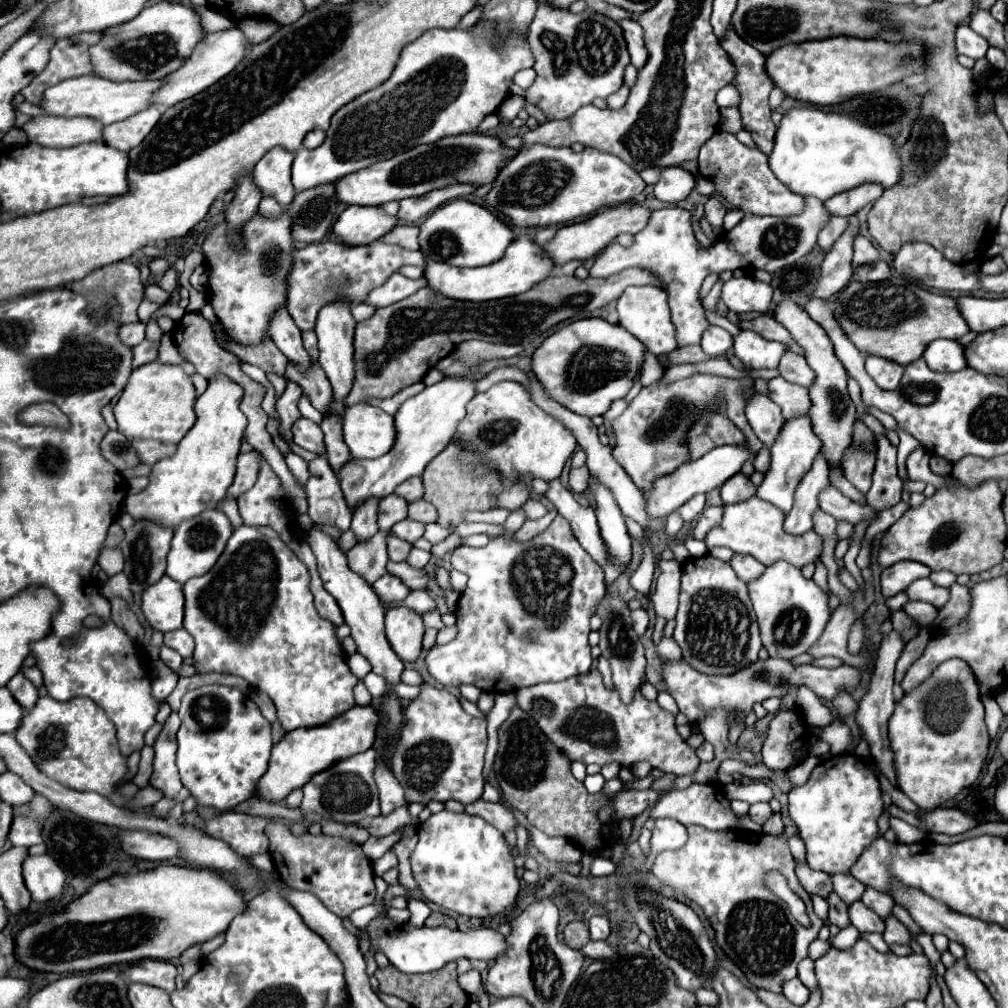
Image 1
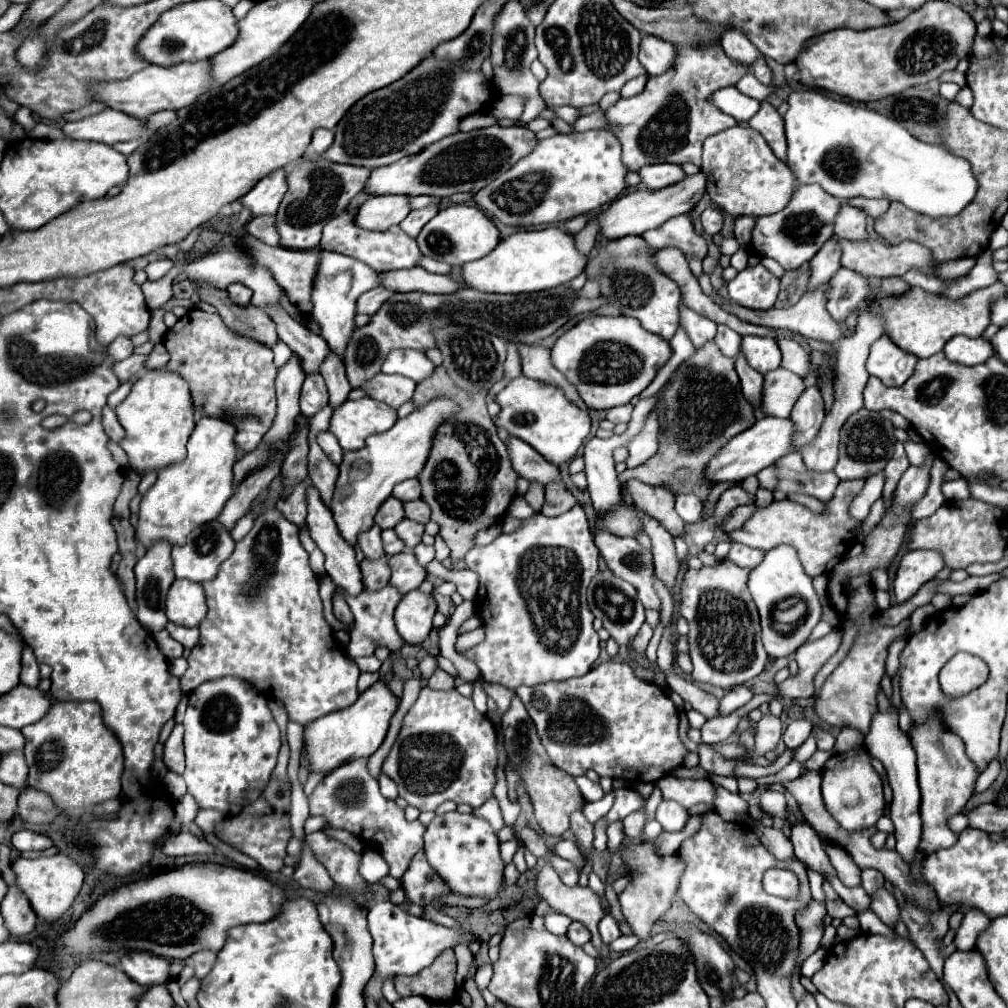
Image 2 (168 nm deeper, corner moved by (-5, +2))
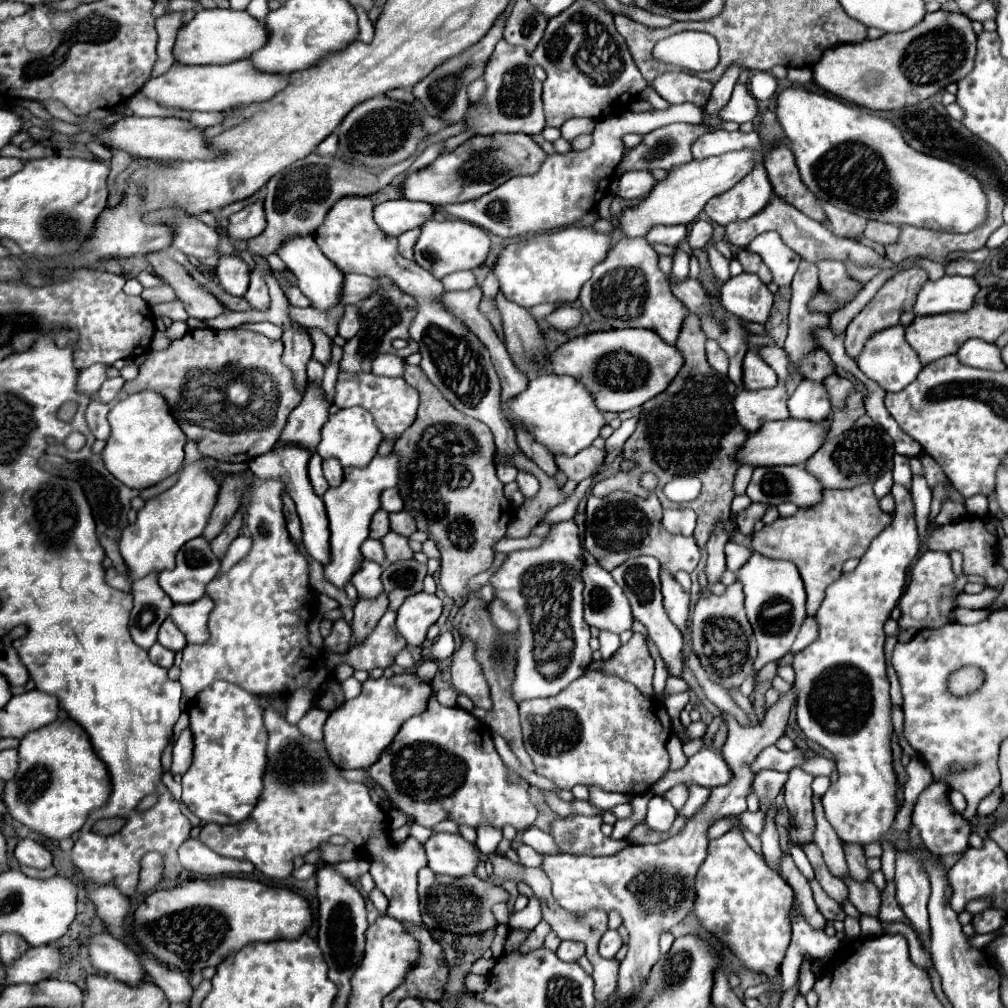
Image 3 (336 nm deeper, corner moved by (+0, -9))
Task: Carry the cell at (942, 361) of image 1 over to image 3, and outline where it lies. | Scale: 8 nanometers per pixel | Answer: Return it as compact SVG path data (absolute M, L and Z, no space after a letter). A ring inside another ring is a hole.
M968 340L962 344L962 348L956 354L962 364L982 368L982 370L1006 370L1006 364L1002 360L1000 348L996 344L984 342L984 340Z

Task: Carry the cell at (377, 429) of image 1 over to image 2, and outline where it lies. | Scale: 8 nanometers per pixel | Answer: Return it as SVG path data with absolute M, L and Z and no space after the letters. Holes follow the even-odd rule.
M363 397L357 401L345 401L335 409L329 431L337 437L343 451L357 451L365 445L365 439L391 429L397 421L397 411L381 401Z

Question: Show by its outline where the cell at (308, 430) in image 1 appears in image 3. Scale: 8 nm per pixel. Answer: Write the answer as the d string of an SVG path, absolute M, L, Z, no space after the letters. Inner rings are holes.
M334 458L324 460L324 476L326 476L326 480L328 480L330 486L340 486L340 482L344 478L344 472L342 472L340 462L336 462Z

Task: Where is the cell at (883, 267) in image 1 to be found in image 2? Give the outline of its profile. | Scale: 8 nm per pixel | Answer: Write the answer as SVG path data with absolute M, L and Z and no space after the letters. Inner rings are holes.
M885 277L885 279L881 279L879 289L883 295L901 295L909 289L909 285L901 277Z

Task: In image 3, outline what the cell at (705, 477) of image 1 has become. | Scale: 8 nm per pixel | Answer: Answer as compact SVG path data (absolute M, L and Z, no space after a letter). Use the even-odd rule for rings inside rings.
M796 418L770 422L770 424L764 424L760 432L748 436L744 448L738 452L736 458L740 464L752 464L752 466L804 464L824 444L824 432L828 432L828 418L822 420L820 424L812 424L812 420L796 420Z

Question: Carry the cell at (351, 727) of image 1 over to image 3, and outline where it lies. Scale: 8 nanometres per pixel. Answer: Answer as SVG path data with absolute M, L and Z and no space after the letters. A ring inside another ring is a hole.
M412 672L394 674L392 678L368 678L362 684L360 696L346 700L340 708L336 708L324 726L324 742L328 746L328 754L340 768L368 768L372 766L382 750L392 742L400 726L420 714L432 696L432 682L424 682Z

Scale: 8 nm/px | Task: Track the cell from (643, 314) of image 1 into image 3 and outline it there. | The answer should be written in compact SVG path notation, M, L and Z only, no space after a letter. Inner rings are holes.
M620 238L608 252L606 260L594 268L592 278L582 286L578 296L580 310L594 322L600 322L606 330L612 328L650 328L660 334L662 340L674 344L688 308L670 292L666 274L658 268L658 254L646 242Z

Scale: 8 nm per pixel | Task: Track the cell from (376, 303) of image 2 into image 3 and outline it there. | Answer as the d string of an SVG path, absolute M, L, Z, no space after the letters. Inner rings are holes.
M346 306L346 314L338 326L338 334L346 340L350 340L352 336L356 336L356 332L360 330L360 322L358 322L358 308L356 306Z

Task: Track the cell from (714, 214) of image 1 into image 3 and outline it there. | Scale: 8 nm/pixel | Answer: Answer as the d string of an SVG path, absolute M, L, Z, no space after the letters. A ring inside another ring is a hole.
M696 220L690 234L688 234L688 244L690 248L704 248L712 236L712 224L704 220Z

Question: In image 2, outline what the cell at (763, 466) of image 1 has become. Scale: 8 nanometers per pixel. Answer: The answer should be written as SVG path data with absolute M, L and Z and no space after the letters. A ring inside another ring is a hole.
M789 453L777 459L773 465L765 467L757 473L761 487L769 491L783 491L783 493L805 493L813 495L819 501L827 503L833 499L837 489L837 475L829 473L811 473L805 469L799 453Z

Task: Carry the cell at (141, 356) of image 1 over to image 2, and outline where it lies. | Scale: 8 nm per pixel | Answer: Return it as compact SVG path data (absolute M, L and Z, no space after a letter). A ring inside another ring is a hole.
M131 355L125 361L115 363L113 371L121 381L133 381L145 369L145 361L147 361L145 355Z

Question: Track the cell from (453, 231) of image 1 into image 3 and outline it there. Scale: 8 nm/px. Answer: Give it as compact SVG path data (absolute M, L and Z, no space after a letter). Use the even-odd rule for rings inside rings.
M428 220L422 226L420 238L414 246L414 258L424 270L432 272L432 276L436 276L436 280L442 280L444 276L448 276L452 272L472 270L472 268L484 264L488 248L490 248L490 238L476 224L470 224L464 220L444 220L444 222Z

